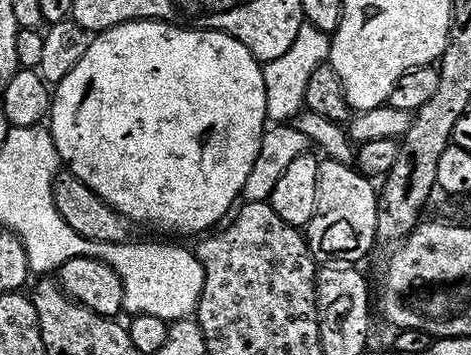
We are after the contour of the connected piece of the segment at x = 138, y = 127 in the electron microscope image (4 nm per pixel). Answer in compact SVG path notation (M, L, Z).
M162 21L123 23L119 27L96 34L93 45L89 45L89 53L85 53L79 64L54 88L49 114L49 130L66 170L92 190L101 201L111 199L111 205L115 205L110 210L114 211L119 207L115 215L120 211L127 211L131 219L155 223L155 227L163 227L163 231L199 232L199 227L207 228L207 223L214 223L218 228L220 225L215 219L222 224L232 214L249 181L249 173L253 173L253 165L261 153L261 145L265 138L263 126L268 126L268 123L265 77L259 60L250 48L224 31L188 29L183 25Z

